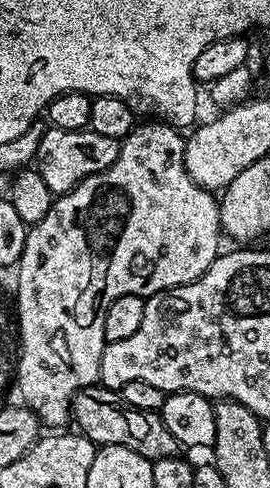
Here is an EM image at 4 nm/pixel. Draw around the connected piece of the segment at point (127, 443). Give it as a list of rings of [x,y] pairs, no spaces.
[[[96,384],[78,390],[71,404],[71,412],[74,425],[79,425],[76,426],[78,433],[84,434],[96,447],[124,446],[152,460],[173,458],[180,453],[179,441],[173,432],[169,432],[169,428],[165,428],[162,413],[133,408],[127,402],[117,401],[116,391],[108,386]]]

